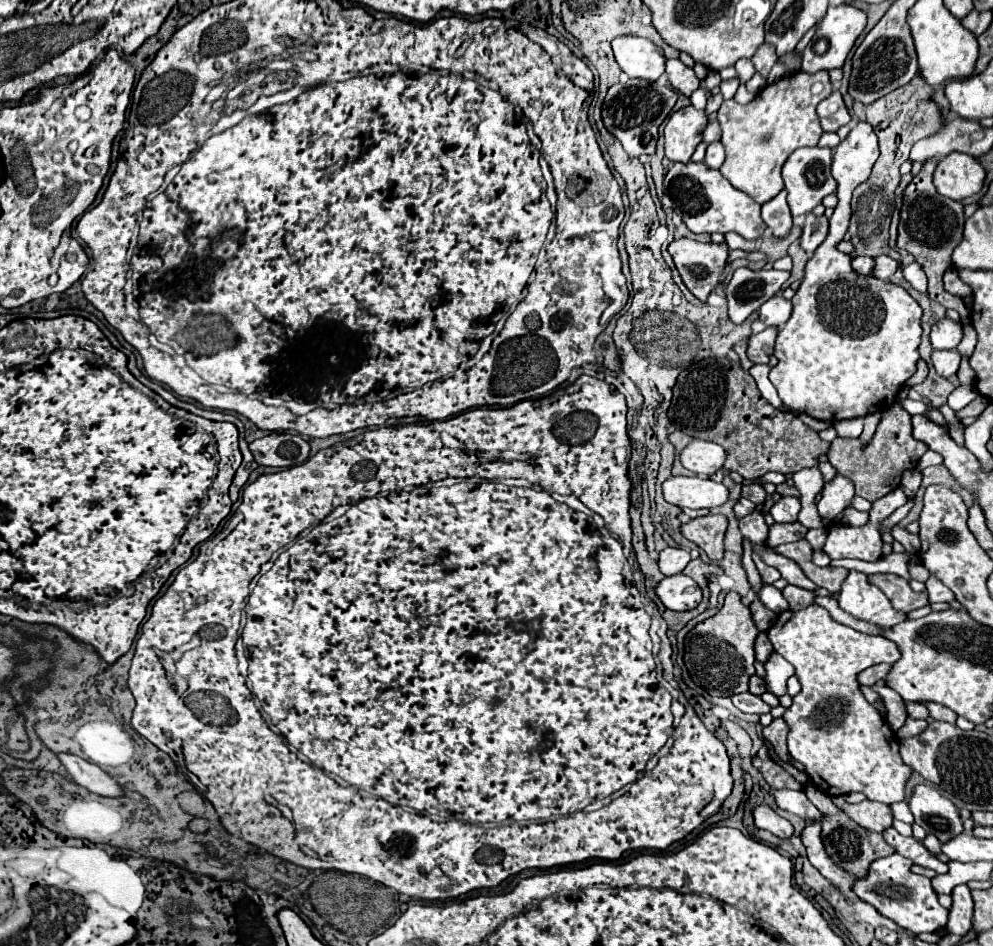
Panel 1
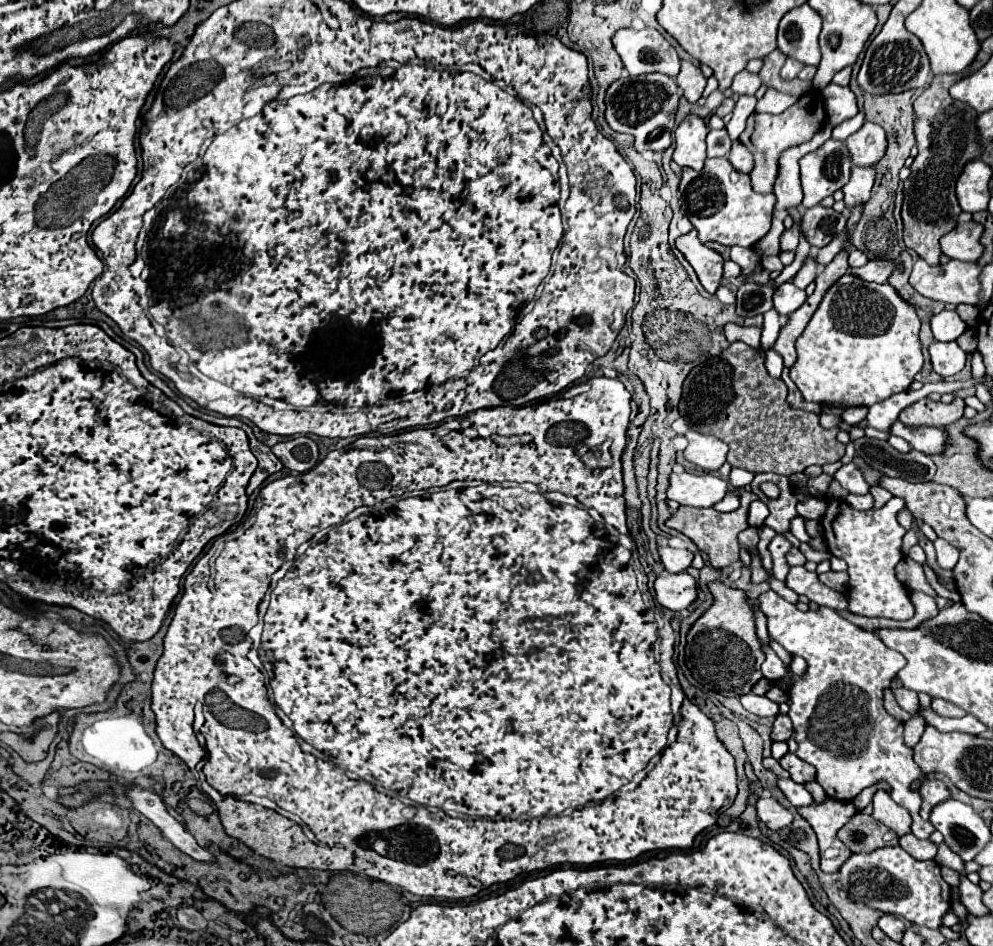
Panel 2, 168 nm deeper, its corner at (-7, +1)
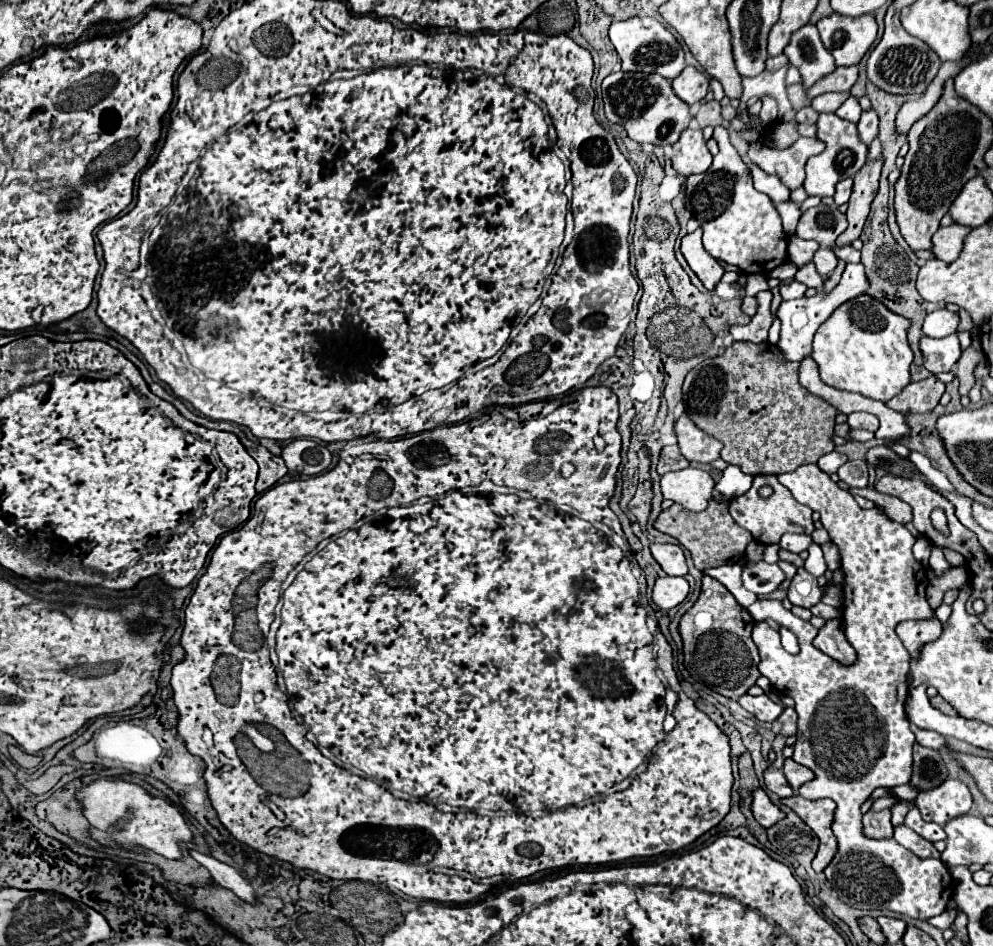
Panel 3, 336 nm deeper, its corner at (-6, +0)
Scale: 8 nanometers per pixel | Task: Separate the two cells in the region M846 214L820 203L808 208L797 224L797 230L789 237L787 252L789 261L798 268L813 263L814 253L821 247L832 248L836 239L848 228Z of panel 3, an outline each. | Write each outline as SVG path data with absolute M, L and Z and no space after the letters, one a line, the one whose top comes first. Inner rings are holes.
M820 203L818 206L808 208L797 224L796 235L806 240L816 240L820 247L832 248L836 239L848 228L846 214Z
M794 233L792 237L789 237L787 246L789 261L793 262L798 268L803 268L803 266L813 263L814 253L820 248L820 243L816 240L799 238Z

